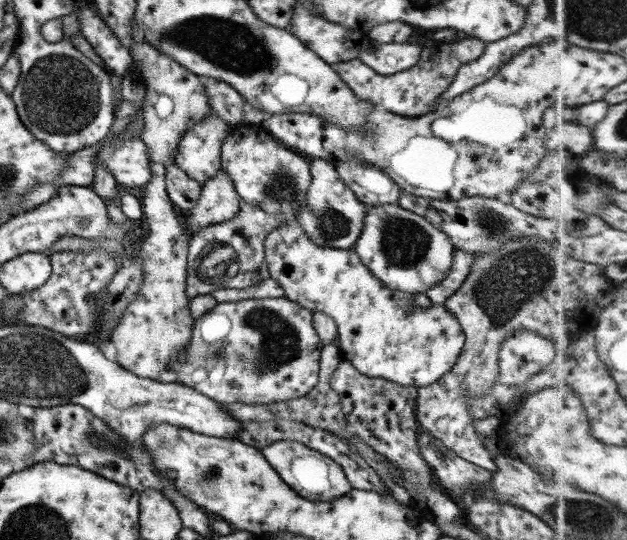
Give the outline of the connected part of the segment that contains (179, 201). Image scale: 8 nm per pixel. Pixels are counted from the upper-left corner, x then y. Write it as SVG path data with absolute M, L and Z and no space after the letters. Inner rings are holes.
M171 160L165 172L165 191L176 210L184 214L198 200L201 185L182 172L174 160Z

